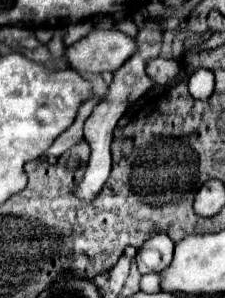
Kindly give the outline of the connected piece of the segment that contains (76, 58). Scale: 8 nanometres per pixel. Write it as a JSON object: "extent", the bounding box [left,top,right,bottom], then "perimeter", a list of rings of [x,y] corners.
{"extent":[66,30,136,74],"perimeter":[[[94,30],[72,44],[66,54],[74,70],[98,74],[118,70],[136,50],[136,40],[120,30]]]}

